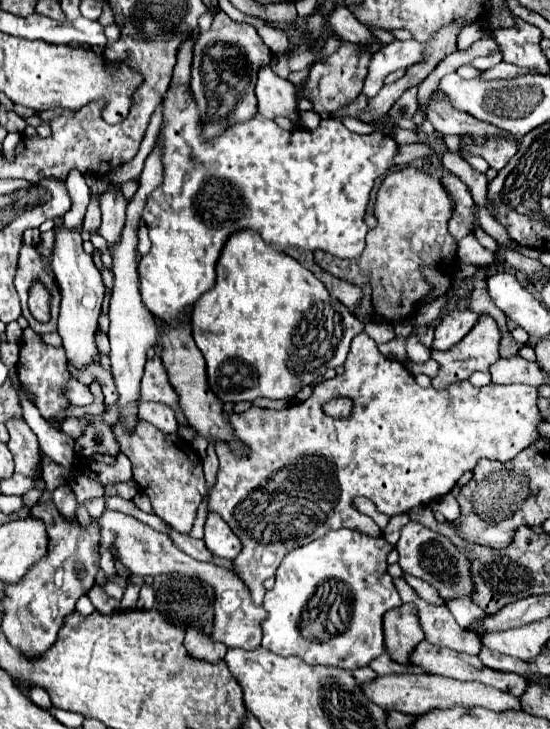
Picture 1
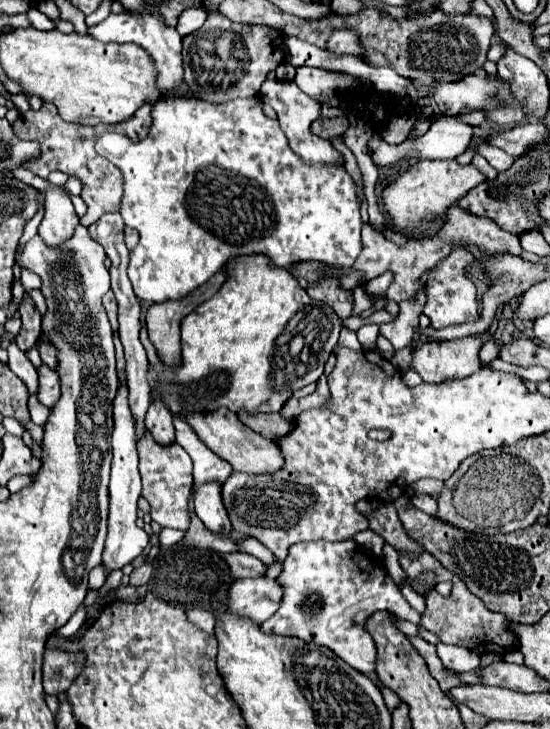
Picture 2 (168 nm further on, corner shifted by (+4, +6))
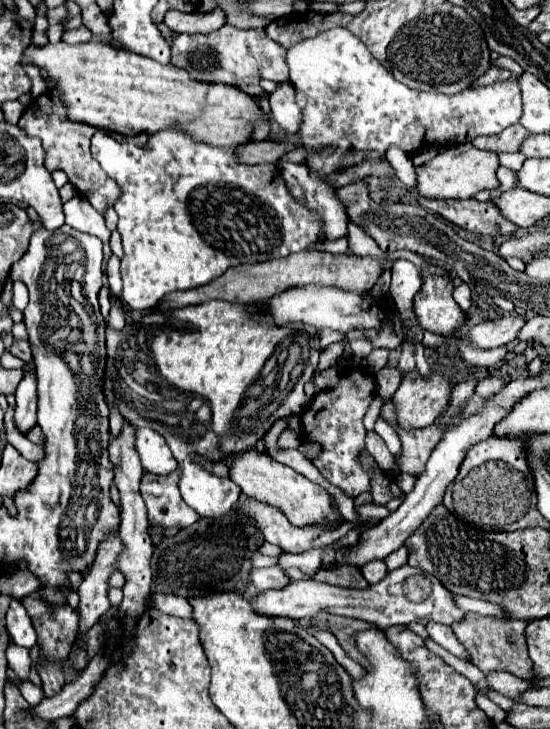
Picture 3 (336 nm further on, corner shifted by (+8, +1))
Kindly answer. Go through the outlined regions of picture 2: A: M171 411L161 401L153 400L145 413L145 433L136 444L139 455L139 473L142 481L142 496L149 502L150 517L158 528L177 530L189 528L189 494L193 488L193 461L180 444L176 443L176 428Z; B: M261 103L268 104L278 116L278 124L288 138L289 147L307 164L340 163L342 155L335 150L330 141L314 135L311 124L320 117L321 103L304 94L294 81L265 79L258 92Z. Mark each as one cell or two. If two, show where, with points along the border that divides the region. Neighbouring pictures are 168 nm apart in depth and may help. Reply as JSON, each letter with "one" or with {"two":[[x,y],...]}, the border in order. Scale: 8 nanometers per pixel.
{"A":{"two":[[146,430],[159,443],[175,443]]},"B":"one"}

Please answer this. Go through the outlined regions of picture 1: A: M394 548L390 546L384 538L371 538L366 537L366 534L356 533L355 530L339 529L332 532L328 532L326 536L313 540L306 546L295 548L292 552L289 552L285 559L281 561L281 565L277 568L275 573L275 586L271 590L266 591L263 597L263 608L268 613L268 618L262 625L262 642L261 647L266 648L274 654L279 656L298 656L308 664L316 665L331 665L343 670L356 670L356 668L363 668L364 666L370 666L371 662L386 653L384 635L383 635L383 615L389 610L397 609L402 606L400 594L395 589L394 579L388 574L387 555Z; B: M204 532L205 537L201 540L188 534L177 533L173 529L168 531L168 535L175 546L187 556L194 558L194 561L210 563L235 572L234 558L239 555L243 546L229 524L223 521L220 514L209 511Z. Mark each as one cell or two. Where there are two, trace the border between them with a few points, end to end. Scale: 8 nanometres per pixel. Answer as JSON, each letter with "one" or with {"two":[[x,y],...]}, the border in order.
{"A":"one","B":{"two":[[204,539],[204,544],[213,553],[223,558],[233,559]]}}

